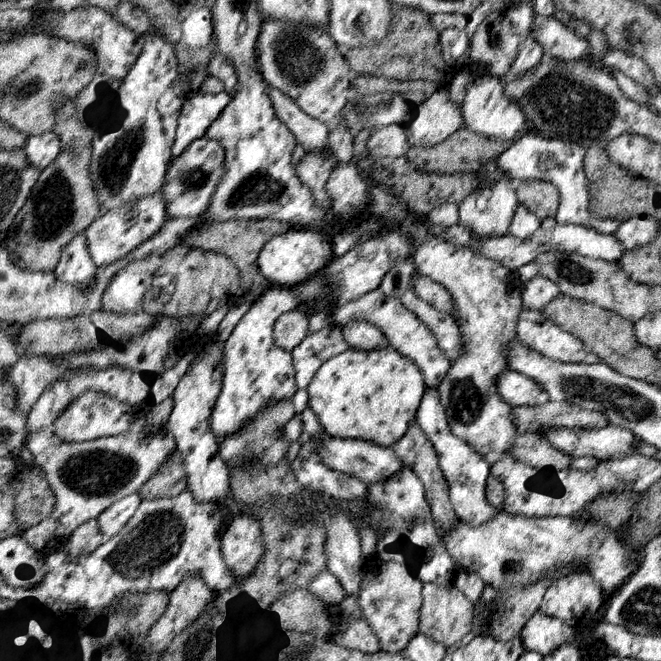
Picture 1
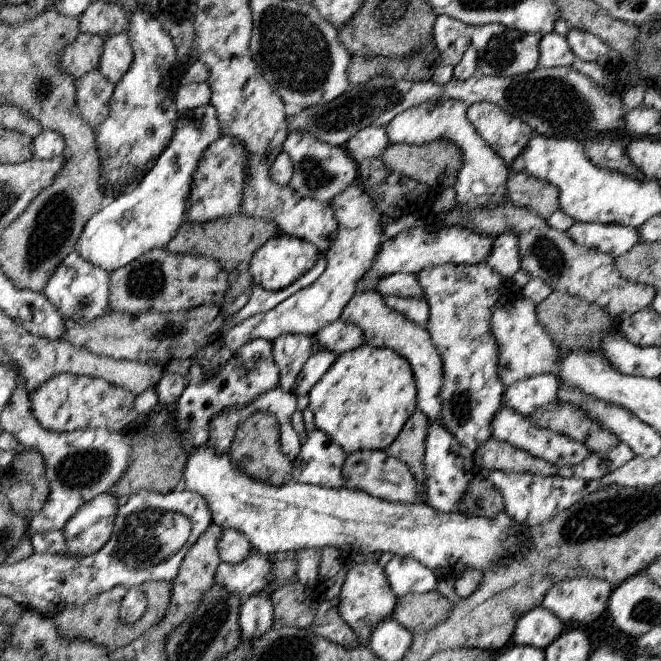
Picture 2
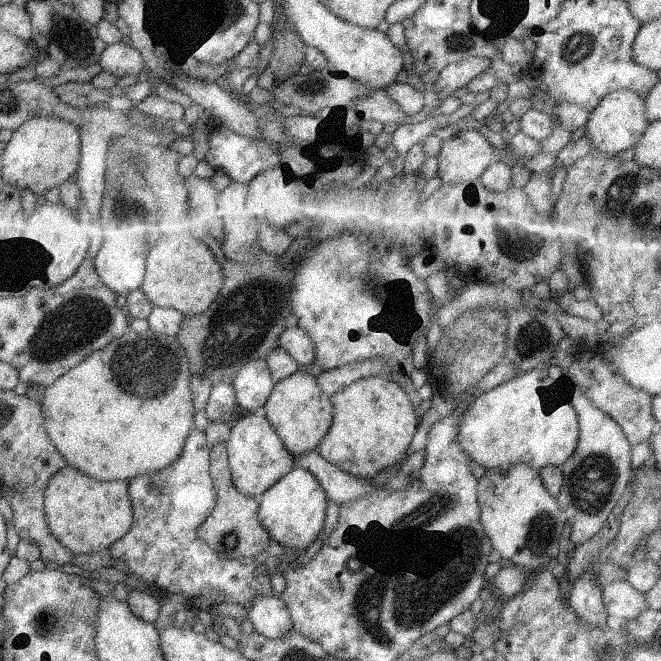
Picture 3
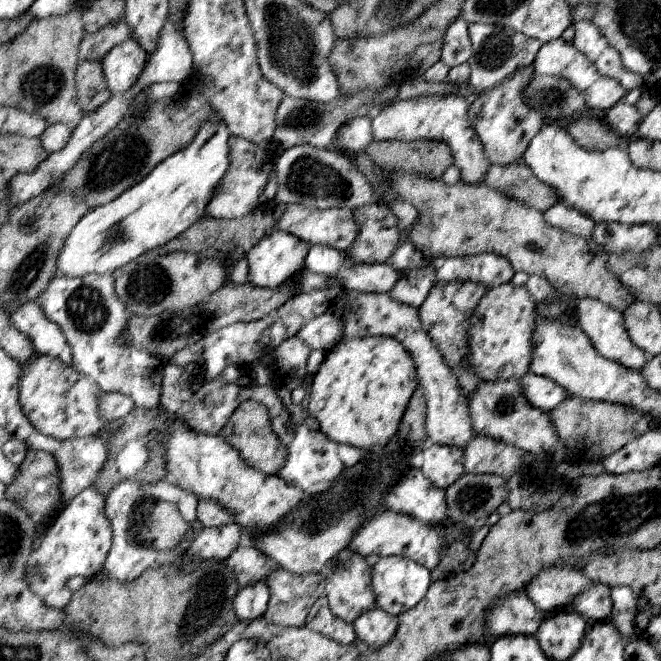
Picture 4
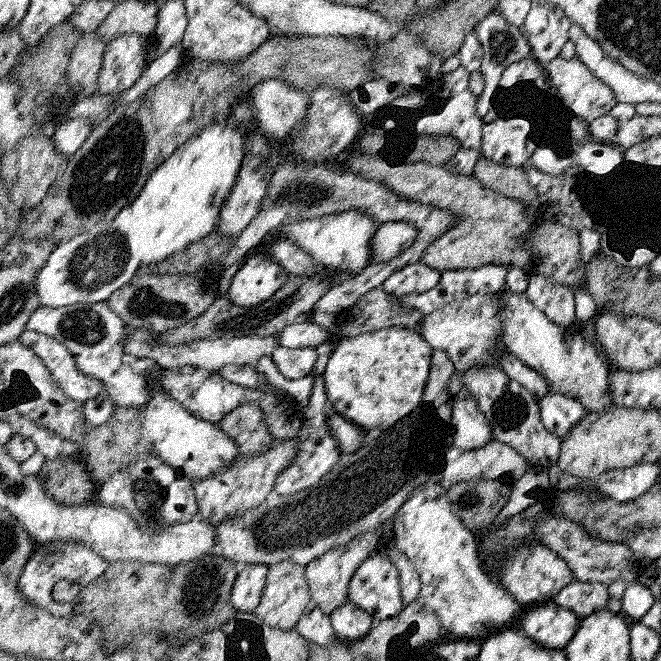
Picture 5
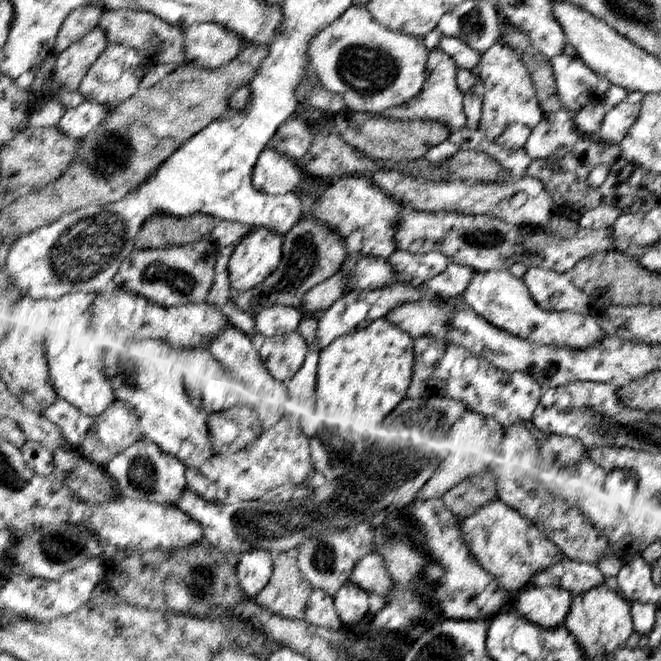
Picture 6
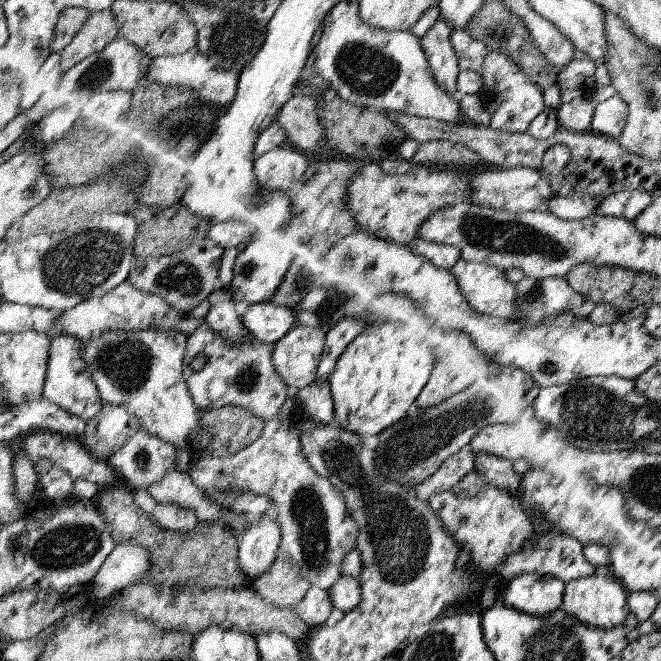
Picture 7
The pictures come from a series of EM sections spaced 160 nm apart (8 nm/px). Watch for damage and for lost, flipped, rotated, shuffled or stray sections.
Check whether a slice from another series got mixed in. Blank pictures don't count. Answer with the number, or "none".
3

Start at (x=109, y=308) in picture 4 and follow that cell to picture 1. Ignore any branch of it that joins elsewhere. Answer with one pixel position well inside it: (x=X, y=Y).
(x=77, y=267)

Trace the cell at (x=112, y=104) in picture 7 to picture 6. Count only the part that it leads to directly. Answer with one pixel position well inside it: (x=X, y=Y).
(x=79, y=121)

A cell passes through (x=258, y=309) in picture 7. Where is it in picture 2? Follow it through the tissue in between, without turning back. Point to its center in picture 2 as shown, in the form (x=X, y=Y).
(x=339, y=337)

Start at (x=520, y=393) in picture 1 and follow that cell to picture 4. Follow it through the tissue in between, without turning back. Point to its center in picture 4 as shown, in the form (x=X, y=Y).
(x=544, y=393)

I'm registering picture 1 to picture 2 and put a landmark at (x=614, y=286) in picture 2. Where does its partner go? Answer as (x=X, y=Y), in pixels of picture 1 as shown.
(x=616, y=289)

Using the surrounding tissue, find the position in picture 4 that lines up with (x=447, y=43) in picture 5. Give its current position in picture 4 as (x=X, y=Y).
(x=426, y=42)

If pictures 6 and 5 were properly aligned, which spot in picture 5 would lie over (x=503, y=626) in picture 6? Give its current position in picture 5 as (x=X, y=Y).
(x=494, y=631)

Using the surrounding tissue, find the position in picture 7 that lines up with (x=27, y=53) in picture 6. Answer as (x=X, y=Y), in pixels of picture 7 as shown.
(x=24, y=52)

